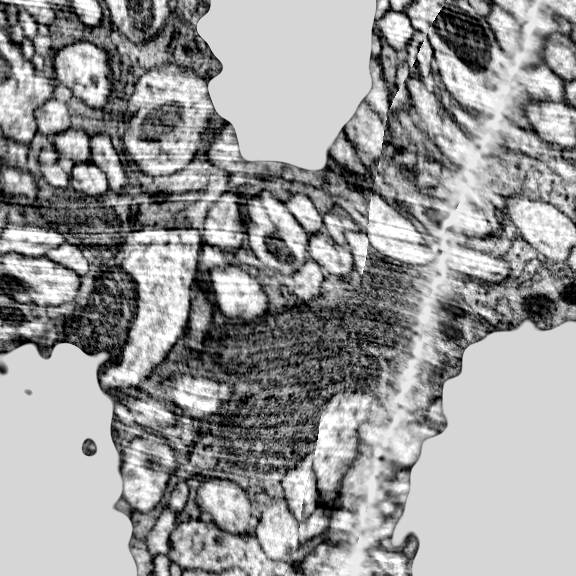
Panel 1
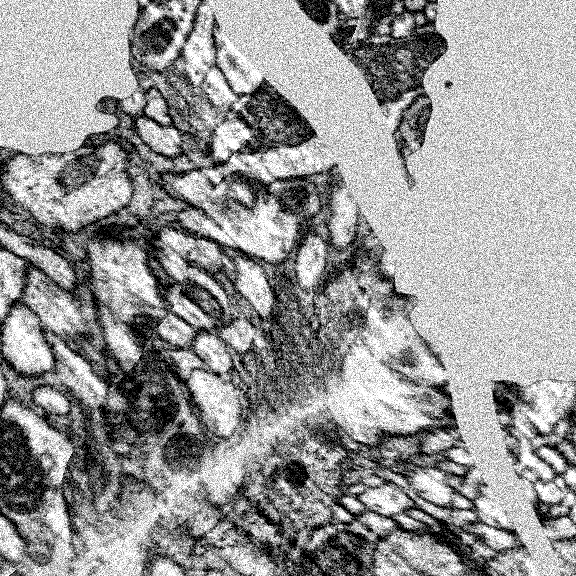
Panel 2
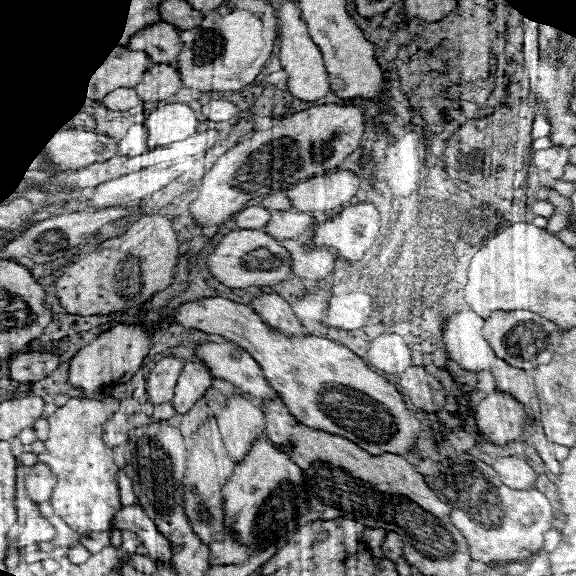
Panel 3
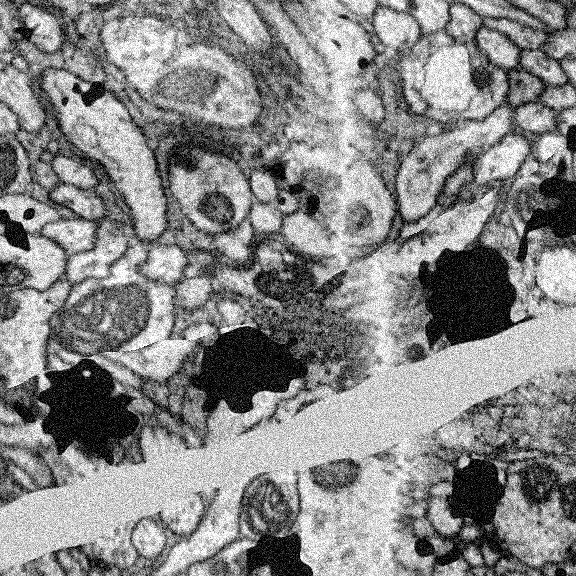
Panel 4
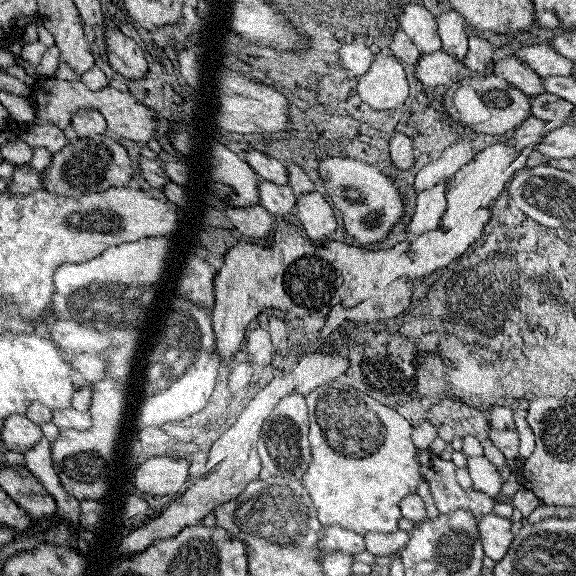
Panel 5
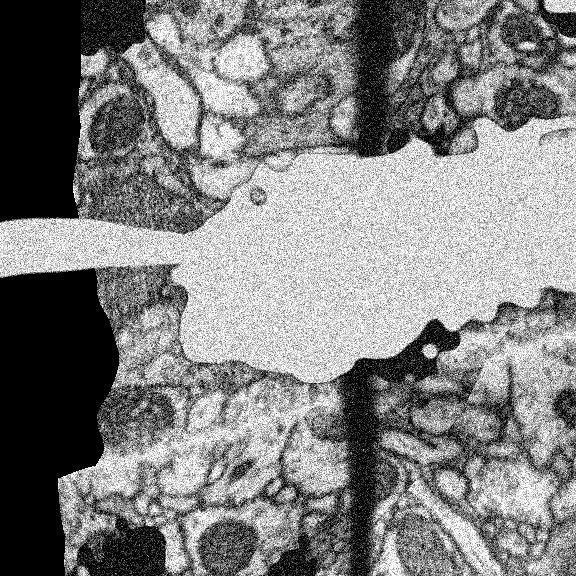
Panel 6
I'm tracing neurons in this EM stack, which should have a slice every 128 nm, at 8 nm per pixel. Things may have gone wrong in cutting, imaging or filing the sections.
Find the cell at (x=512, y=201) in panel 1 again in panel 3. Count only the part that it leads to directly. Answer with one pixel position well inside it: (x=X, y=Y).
(x=430, y=0)

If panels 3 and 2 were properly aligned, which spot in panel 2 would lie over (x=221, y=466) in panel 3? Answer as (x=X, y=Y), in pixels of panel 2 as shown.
(x=201, y=73)

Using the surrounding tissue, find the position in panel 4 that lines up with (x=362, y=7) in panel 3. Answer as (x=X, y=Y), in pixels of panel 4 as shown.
(x=525, y=195)

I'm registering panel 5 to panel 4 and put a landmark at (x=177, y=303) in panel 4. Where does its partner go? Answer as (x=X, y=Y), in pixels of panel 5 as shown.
(x=224, y=317)

